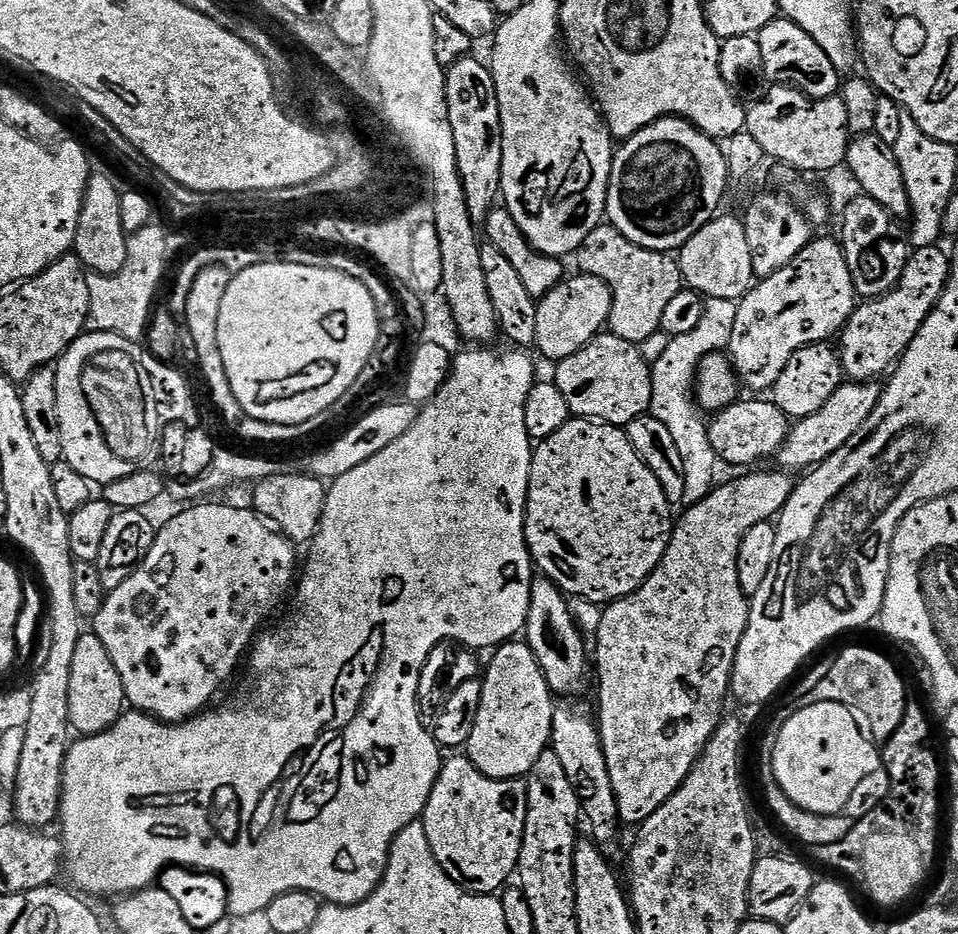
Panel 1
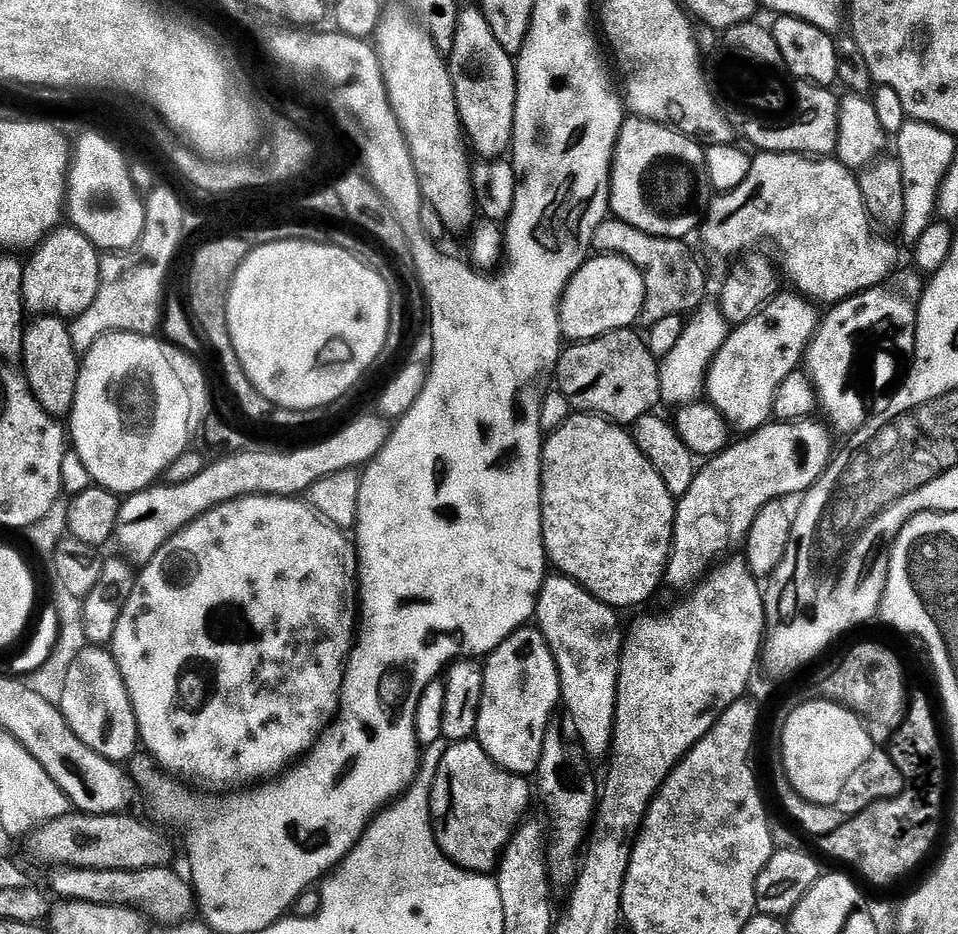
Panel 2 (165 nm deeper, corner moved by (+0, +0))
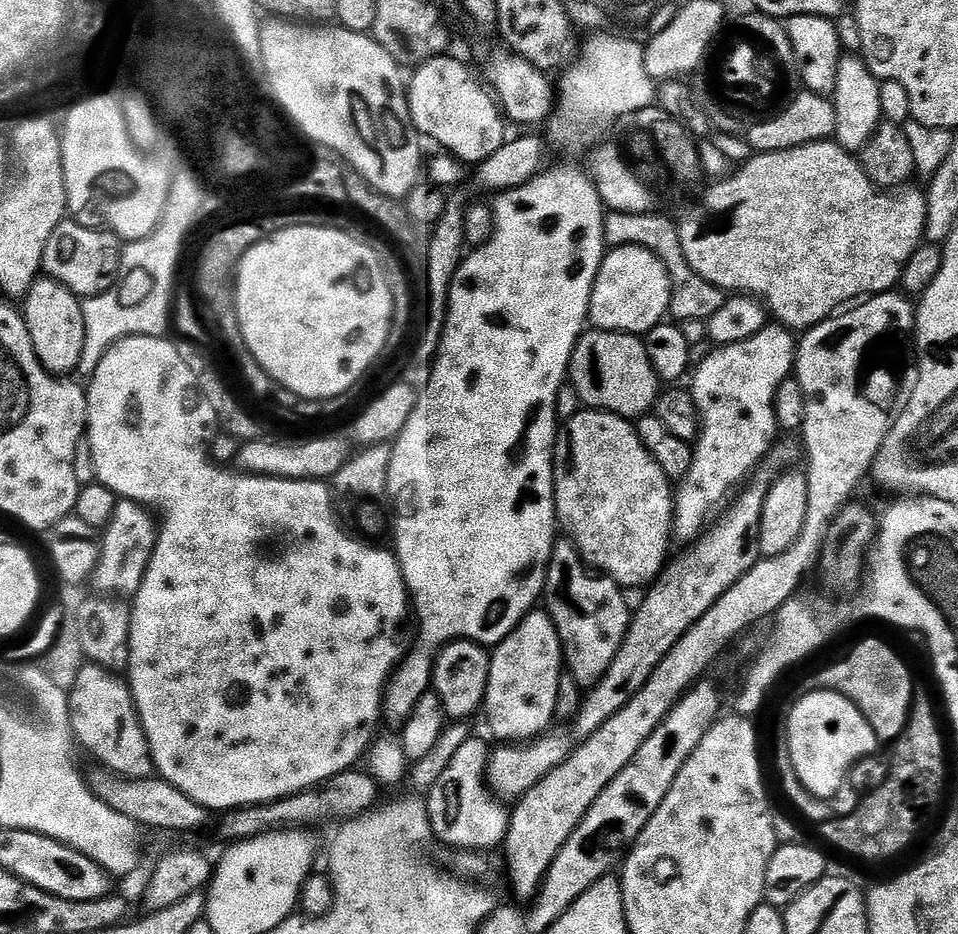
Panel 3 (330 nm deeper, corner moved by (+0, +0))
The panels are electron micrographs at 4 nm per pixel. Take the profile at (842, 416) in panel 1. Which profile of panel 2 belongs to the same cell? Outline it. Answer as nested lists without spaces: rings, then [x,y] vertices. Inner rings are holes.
[[[771,421],[740,438],[744,440],[737,444],[729,443],[723,452],[697,467],[690,490],[679,497],[676,505],[672,553],[666,573],[669,585],[691,585],[697,581],[718,558],[715,556],[743,545],[761,508],[783,501],[783,496],[799,497],[820,479],[832,463],[834,447],[829,425],[814,421]]]

